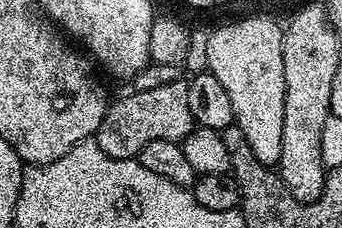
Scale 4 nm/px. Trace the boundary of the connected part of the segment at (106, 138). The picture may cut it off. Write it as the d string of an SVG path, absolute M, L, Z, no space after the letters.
M188 81L161 82L146 90L137 90L126 98L112 103L99 124L95 141L107 156L112 158L137 158L142 148L151 140L171 140L180 142L195 129L191 107L187 104Z

